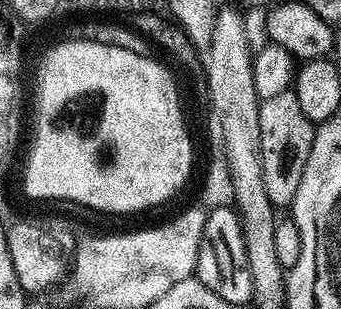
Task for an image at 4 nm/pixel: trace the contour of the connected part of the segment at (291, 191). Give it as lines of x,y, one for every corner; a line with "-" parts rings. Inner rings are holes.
294,90
276,93
262,100
259,105
259,124
265,193
269,193
269,201
276,209
290,208
297,197
297,185
301,185
301,173
305,173
305,165
309,161
309,149
313,149
316,124
305,117

